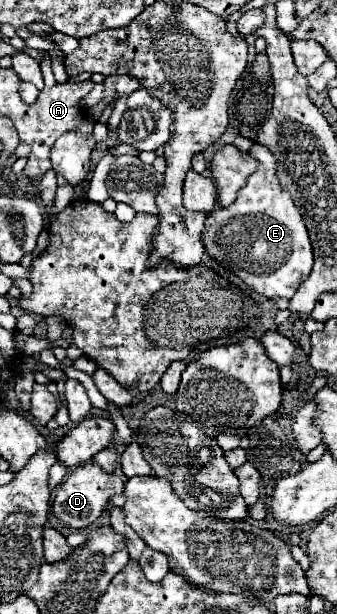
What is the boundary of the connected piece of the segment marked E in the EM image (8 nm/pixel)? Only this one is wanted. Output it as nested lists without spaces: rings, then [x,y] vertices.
[[[258,143],[250,149],[250,155],[258,159],[258,171],[248,177],[248,183],[238,191],[238,197],[230,207],[226,209],[218,207],[208,215],[202,241],[204,241],[206,253],[216,257],[226,269],[240,275],[244,283],[252,287],[256,293],[268,299],[278,299],[278,297],[290,299],[300,287],[300,283],[304,283],[312,271],[312,245],[310,245],[300,211],[294,207],[292,197],[286,191],[282,191],[278,185],[274,155],[264,145],[258,145]]]

